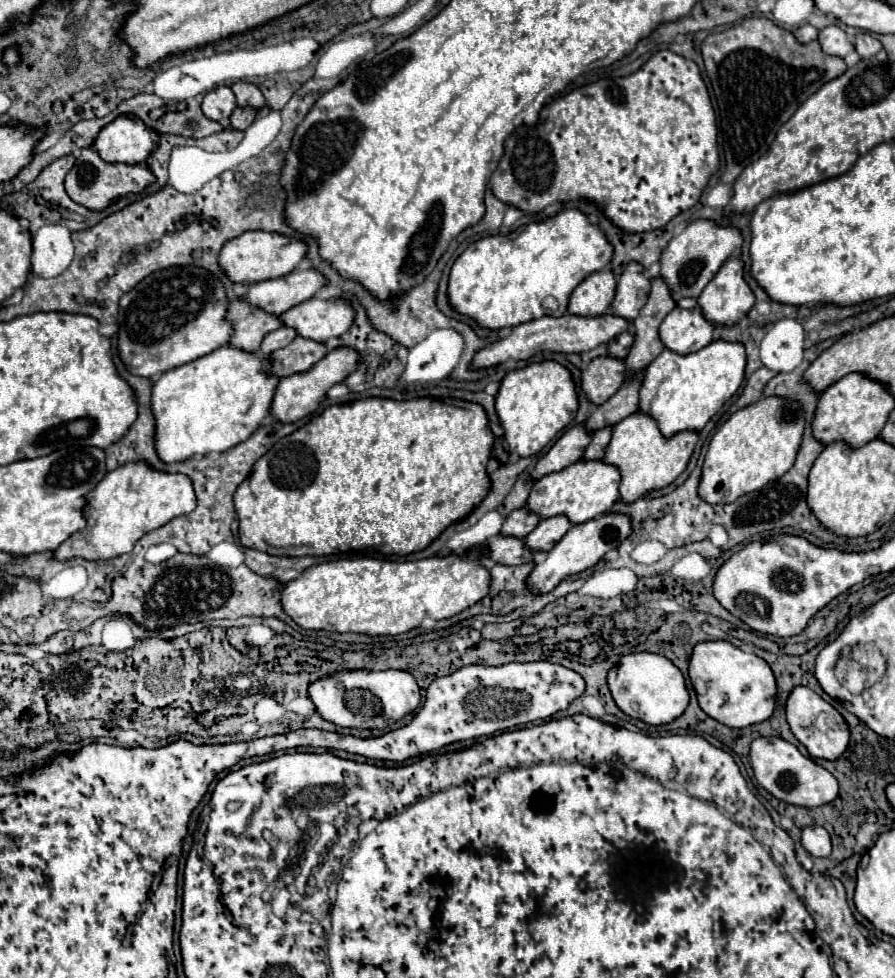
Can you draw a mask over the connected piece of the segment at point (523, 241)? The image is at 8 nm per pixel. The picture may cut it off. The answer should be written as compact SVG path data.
M573 207L507 235L489 235L471 243L451 267L447 295L451 307L473 317L481 327L515 327L545 315L565 315L573 289L587 275L605 269L611 259L613 245L605 231Z

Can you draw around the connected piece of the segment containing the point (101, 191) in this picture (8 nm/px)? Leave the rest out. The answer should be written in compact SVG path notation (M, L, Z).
M87 147L77 153L77 161L75 161L73 169L67 173L65 189L75 203L87 205L89 209L105 209L113 199L127 195L127 193L139 193L153 181L155 181L155 177L147 169L145 163L139 163L139 165L107 163L97 155L97 151L93 147Z

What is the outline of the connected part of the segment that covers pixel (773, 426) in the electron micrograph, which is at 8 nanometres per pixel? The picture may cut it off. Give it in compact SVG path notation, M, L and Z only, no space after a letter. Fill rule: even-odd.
M761 397L757 403L735 411L709 443L699 495L711 503L727 503L775 481L795 463L803 431L803 405L789 397Z

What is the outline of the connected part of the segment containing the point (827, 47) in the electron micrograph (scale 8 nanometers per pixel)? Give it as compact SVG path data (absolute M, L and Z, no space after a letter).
M825 27L819 31L819 37L817 37L821 49L827 53L827 55L837 55L837 57L845 57L849 51L853 51L853 43L851 39L845 35L845 31L841 27Z

